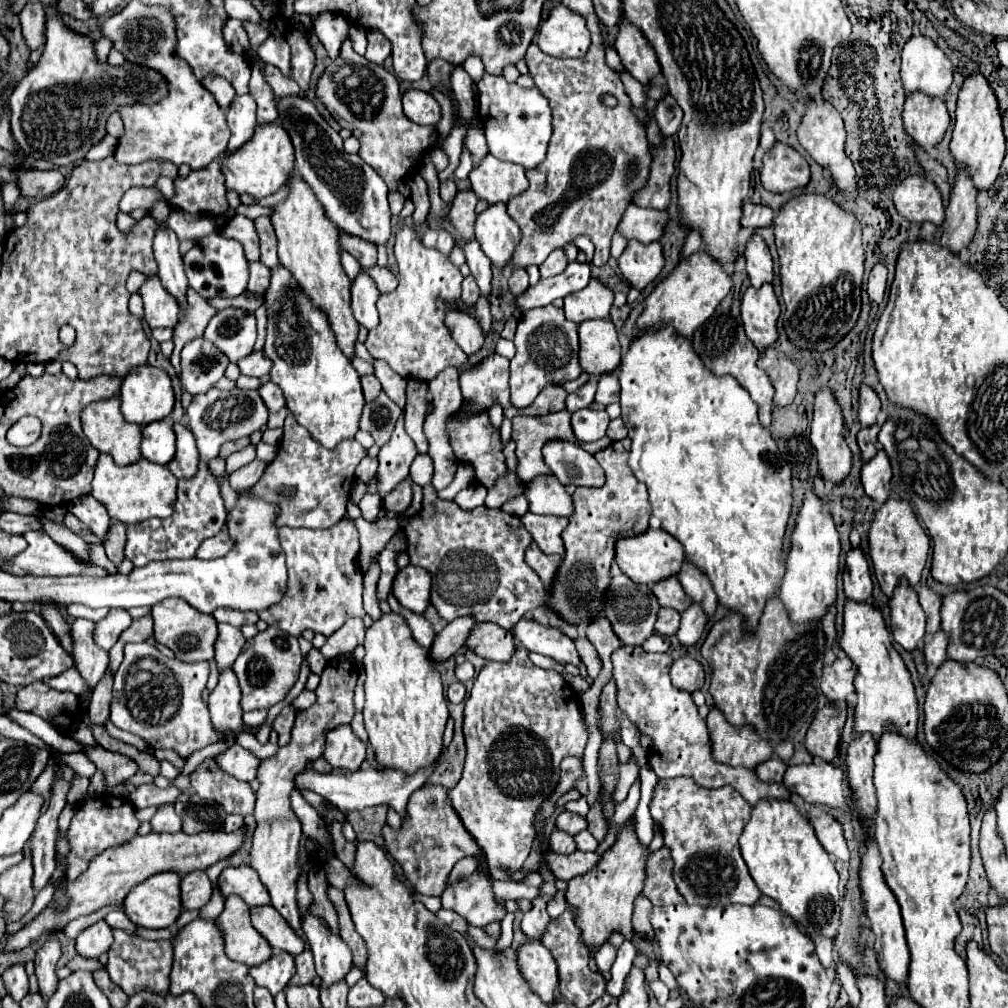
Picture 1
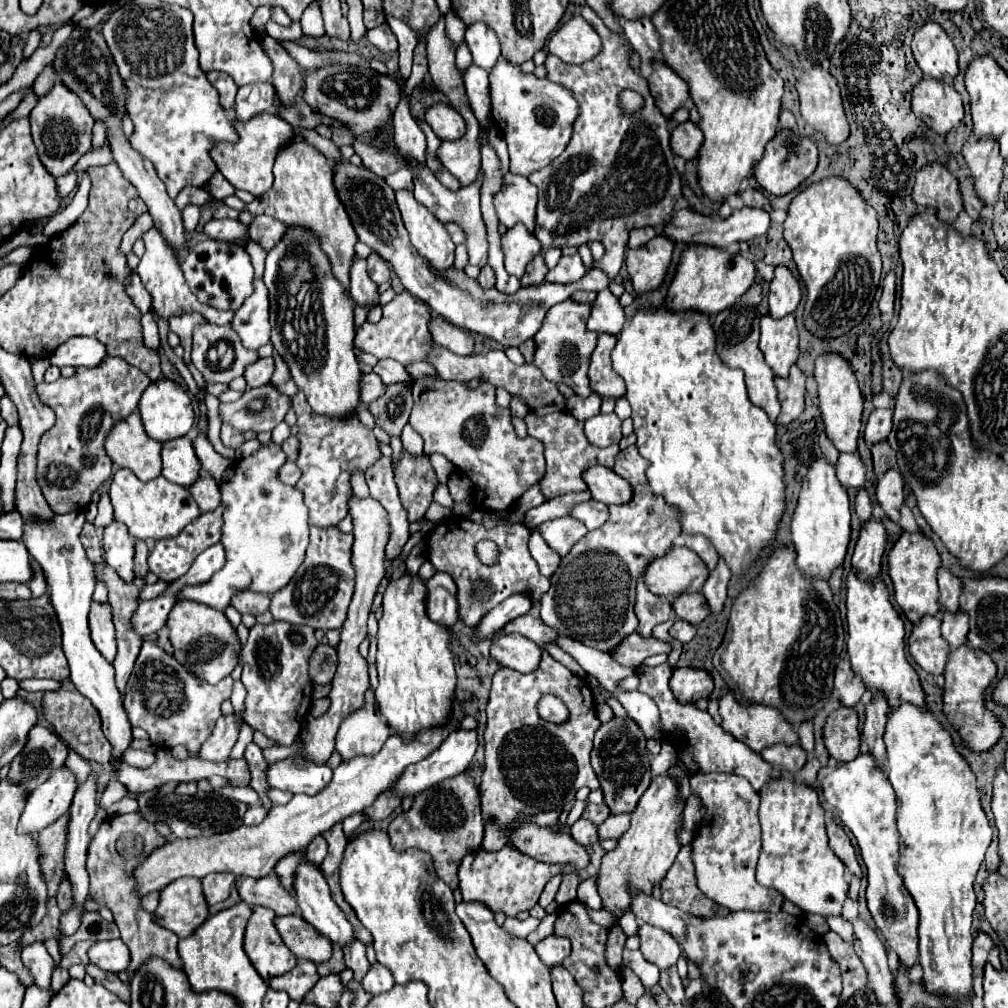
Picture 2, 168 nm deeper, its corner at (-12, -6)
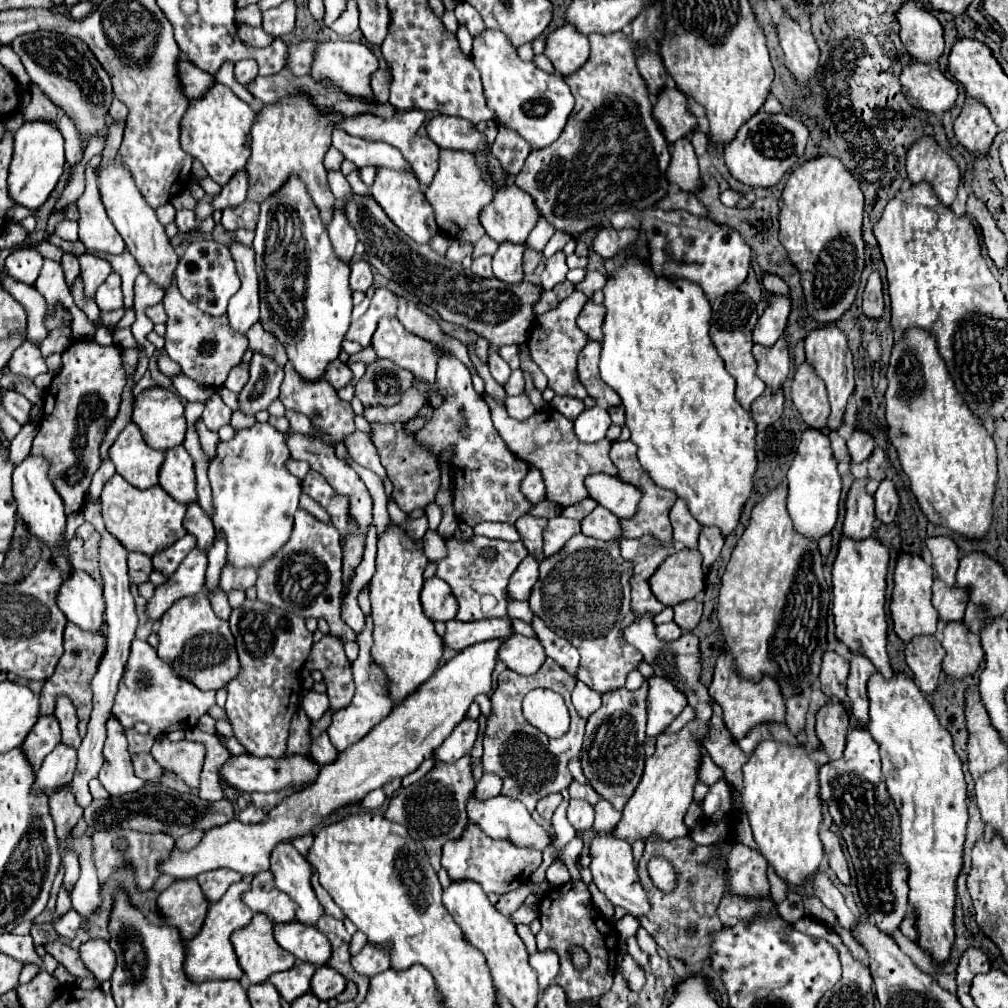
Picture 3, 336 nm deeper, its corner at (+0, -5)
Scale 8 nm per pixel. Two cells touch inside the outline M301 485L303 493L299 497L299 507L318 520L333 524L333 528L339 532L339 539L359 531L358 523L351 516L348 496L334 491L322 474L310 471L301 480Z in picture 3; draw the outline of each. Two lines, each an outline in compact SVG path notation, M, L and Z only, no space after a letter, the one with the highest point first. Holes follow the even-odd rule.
M310 471L301 480L301 485L303 493L313 498L329 515L333 528L339 532L339 539L355 535L359 531L358 523L351 516L351 503L349 503L348 496L334 491L322 474Z
M301 493L301 496L299 497L299 507L306 510L306 512L309 512L309 514L312 514L315 518L318 518L318 520L331 523L331 519L329 519L329 515L326 511L322 509L313 498L307 496L306 493Z

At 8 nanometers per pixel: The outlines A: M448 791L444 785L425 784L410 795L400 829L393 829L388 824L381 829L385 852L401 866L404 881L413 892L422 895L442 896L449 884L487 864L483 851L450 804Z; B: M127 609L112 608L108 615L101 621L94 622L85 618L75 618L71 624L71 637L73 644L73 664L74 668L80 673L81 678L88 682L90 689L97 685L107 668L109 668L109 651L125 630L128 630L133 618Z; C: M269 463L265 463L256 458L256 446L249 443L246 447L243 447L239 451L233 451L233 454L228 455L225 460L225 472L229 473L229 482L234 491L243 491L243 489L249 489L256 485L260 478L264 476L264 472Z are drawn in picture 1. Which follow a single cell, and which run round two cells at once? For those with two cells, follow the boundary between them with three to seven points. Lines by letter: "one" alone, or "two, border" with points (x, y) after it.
A: two, border (479, 865), (479, 857), (477, 855), (464, 856), (451, 868), (447, 880), (449, 883)
B: two, border (95, 622), (92, 628), (93, 640), (108, 652)
C: two, border (256, 459), (254, 458), (246, 462), (229, 474)

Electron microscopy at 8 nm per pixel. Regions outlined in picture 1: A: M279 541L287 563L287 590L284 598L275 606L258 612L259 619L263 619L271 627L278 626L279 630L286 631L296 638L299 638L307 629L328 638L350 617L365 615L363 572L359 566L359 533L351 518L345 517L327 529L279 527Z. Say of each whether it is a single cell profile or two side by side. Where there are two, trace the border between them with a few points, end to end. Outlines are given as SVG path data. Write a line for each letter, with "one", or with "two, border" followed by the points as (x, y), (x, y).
A: one

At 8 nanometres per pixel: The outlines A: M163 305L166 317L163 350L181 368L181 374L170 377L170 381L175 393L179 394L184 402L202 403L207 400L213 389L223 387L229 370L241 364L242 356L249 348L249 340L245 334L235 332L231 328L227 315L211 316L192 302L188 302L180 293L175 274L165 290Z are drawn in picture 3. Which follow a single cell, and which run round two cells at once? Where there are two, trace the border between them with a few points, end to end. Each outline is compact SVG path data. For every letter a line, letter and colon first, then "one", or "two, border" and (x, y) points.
A: two, border (181, 373), (188, 375), (203, 385), (213, 388)

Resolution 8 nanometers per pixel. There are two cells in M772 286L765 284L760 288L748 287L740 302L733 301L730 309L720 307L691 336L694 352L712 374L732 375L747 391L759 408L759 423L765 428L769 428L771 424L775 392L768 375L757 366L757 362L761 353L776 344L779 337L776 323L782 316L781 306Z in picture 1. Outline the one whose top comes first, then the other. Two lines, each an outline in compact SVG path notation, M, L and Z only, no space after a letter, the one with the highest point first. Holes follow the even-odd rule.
M772 286L748 287L739 304L746 335L760 353L774 346L779 337L776 323L782 312Z
M732 302L730 309L718 309L703 325L700 325L691 336L691 342L694 352L700 356L704 366L716 375L732 375L738 380L740 386L749 394L752 401L759 408L759 423L762 427L769 428L771 424L771 414L773 411L774 386L770 382L768 375L757 366L761 357L758 351L746 335L743 323L741 321L740 302Z

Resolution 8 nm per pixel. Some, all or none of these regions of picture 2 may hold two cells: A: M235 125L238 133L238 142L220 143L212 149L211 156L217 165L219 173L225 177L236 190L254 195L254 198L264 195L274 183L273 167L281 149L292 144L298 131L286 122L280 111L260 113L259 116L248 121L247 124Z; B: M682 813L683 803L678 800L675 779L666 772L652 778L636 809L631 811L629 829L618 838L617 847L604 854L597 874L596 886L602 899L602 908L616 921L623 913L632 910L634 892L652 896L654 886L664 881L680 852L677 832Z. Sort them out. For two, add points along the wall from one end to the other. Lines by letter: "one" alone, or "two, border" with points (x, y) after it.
A: one
B: one

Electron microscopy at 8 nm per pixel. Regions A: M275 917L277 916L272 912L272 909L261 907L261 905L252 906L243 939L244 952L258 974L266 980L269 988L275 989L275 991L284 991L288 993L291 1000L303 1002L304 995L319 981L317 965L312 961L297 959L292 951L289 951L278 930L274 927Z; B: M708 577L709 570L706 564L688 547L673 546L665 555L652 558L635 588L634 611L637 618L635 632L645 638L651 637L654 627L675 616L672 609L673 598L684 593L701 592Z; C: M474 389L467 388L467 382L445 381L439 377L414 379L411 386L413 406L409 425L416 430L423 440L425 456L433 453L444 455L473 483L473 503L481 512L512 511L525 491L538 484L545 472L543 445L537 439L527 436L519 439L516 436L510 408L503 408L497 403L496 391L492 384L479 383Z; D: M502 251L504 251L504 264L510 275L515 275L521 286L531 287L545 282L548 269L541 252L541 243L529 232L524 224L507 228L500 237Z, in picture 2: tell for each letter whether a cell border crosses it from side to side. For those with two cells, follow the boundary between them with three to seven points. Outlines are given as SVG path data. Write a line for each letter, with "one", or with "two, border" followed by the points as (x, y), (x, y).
A: two, border (297, 959), (289, 970), (282, 974), (271, 976), (266, 980)
B: two, border (642, 577), (645, 586), (651, 592), (672, 598)
C: one
D: two, border (541, 252), (525, 266), (520, 279)

